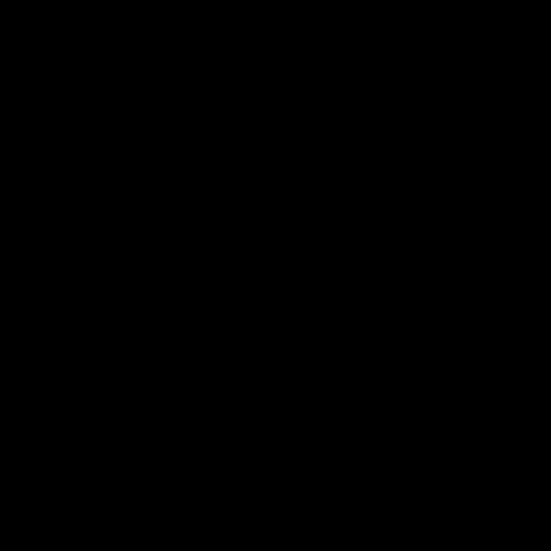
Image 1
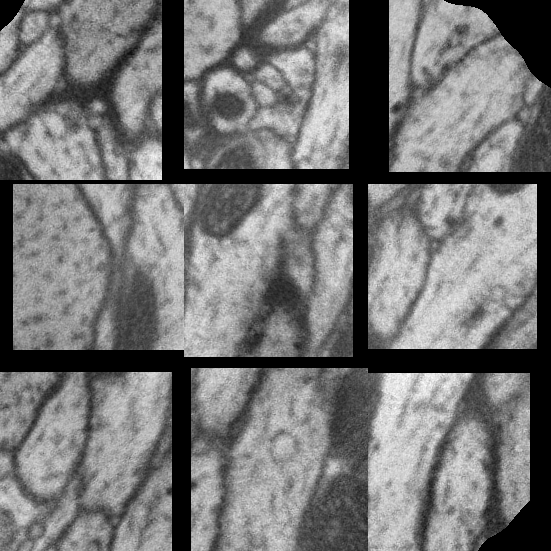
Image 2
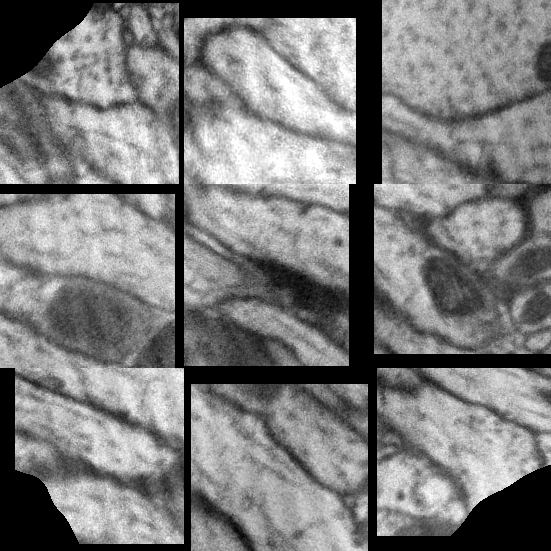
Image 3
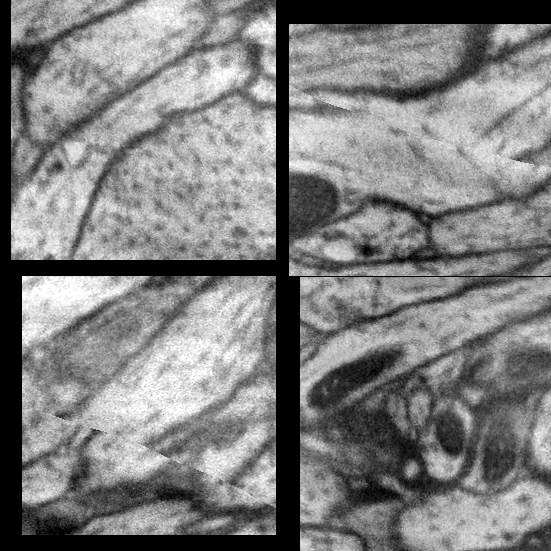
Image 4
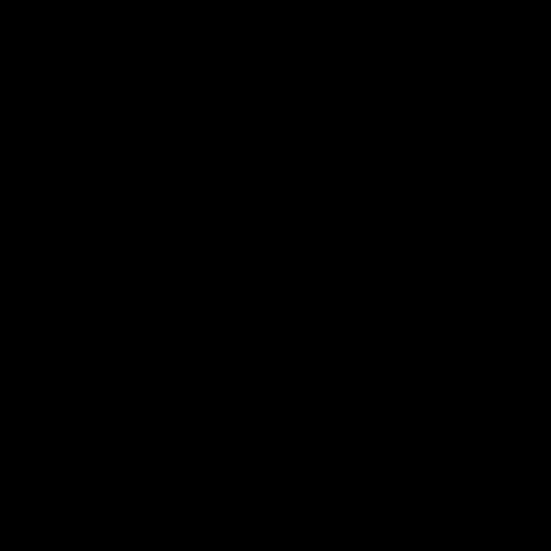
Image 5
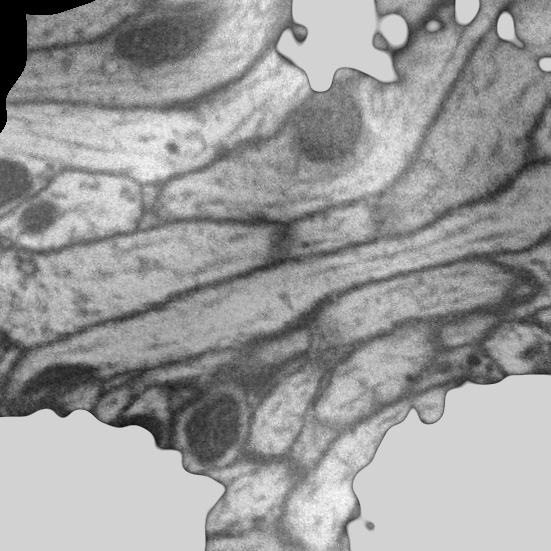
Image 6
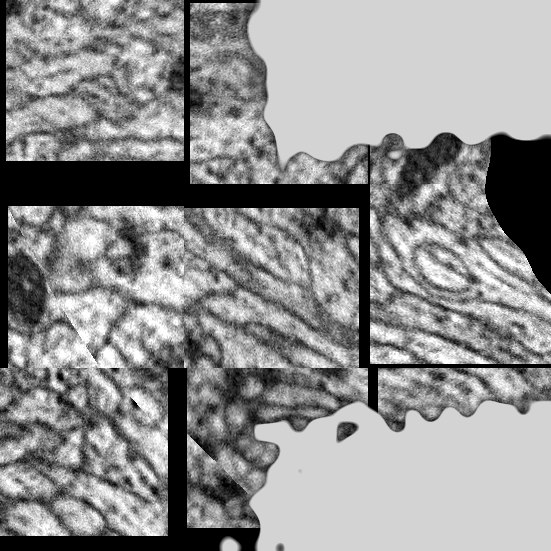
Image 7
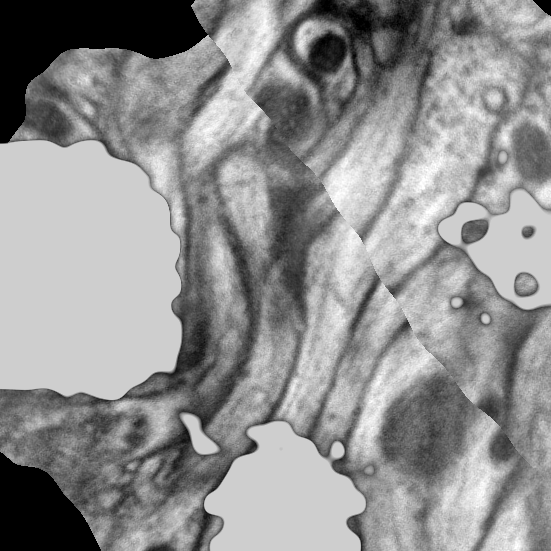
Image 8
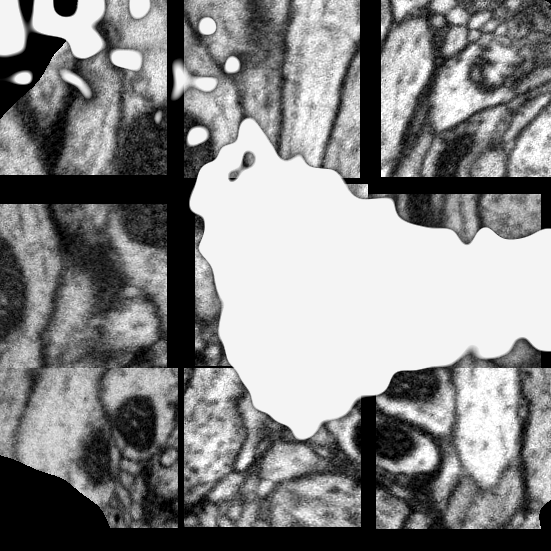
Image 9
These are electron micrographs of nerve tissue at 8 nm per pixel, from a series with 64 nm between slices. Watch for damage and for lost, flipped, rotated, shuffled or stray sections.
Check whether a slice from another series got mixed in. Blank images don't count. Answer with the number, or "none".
7

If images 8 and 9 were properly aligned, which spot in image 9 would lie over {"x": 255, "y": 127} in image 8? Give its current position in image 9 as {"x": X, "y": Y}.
{"x": 455, "y": 383}

